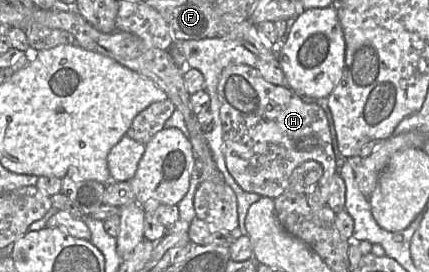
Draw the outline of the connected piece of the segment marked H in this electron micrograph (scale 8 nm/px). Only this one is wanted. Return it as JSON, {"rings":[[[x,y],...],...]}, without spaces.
{"rings":[[[229,65],[218,83],[223,147],[229,172],[243,190],[275,199],[289,185],[293,170],[308,160],[321,163],[323,175],[307,196],[312,208],[327,205],[331,184],[337,173],[336,156],[325,111],[315,103],[305,103],[287,86],[266,81],[248,65]]]}

